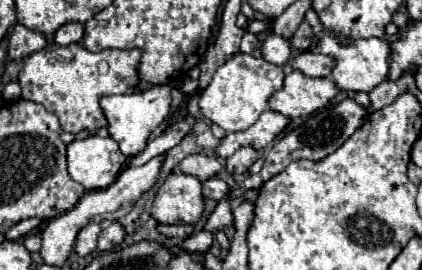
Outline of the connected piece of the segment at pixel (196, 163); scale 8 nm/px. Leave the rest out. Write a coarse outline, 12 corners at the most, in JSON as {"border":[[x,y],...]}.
{"border":[[205,153],[187,155],[179,169],[201,181],[221,171],[221,163]]}

